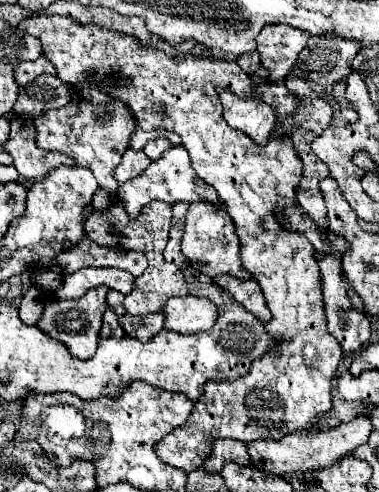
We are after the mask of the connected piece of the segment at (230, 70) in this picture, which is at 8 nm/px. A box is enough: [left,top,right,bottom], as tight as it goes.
[19,16,343,474]

